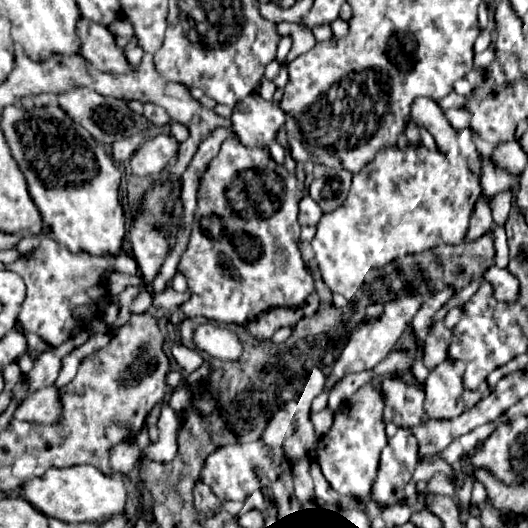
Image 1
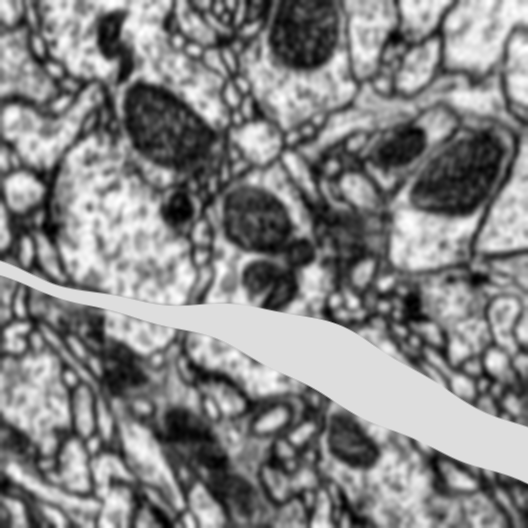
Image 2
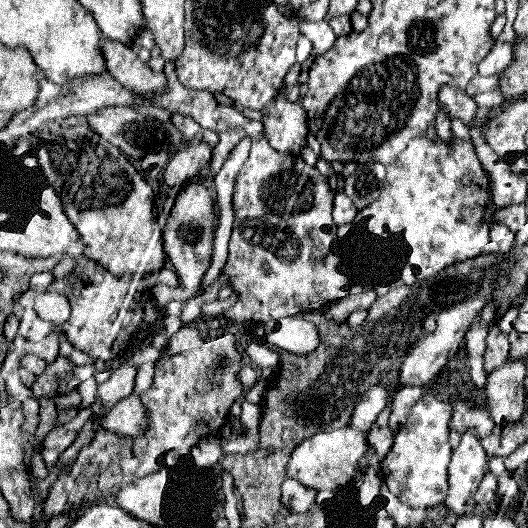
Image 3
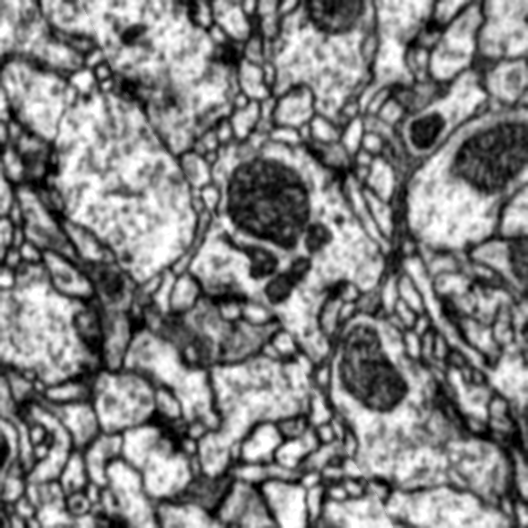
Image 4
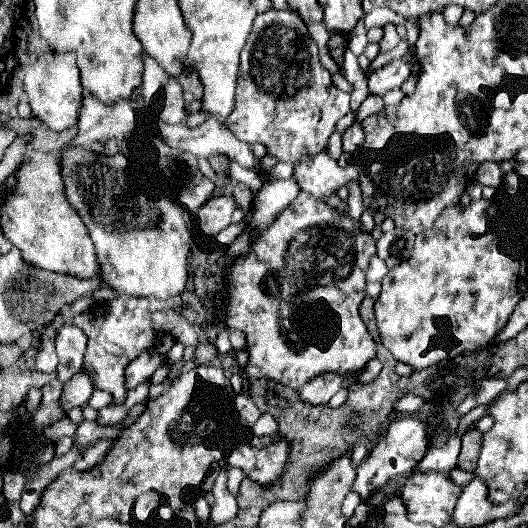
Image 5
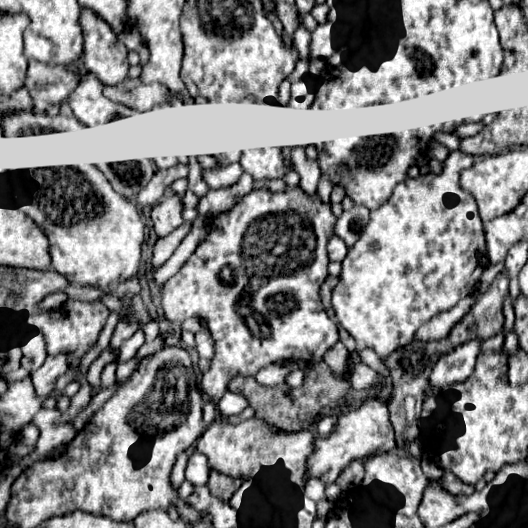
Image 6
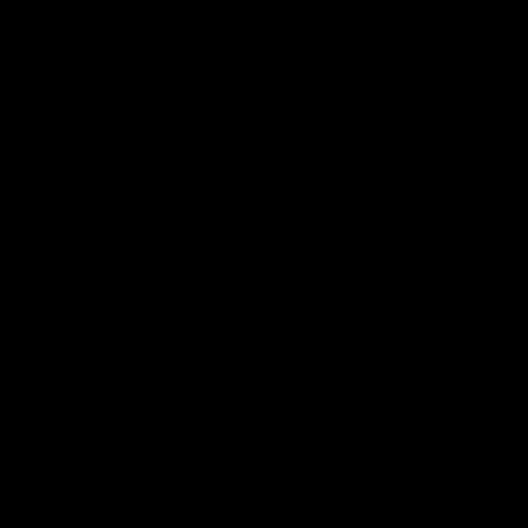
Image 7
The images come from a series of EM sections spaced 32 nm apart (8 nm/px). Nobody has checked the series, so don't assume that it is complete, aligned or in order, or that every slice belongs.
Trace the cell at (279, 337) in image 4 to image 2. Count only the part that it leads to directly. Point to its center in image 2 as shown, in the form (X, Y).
(282, 450)

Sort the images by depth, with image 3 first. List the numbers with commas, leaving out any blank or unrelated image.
3, 1, 2, 5, 6, 4

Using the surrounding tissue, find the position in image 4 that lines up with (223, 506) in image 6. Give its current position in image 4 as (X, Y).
(289, 445)

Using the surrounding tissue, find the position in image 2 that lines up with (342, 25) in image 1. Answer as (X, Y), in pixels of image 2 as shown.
(173, 39)

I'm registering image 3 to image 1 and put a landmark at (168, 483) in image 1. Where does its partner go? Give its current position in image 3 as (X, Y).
(255, 480)

